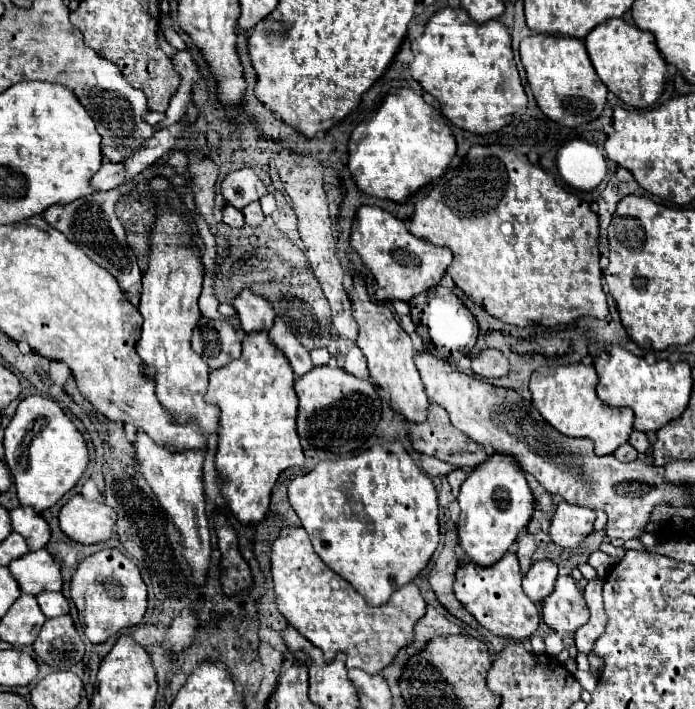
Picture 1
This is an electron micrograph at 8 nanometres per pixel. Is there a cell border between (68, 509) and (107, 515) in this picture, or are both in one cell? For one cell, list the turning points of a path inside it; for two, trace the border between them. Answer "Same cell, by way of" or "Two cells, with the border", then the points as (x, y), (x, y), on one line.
Same cell, by way of (88, 514)

